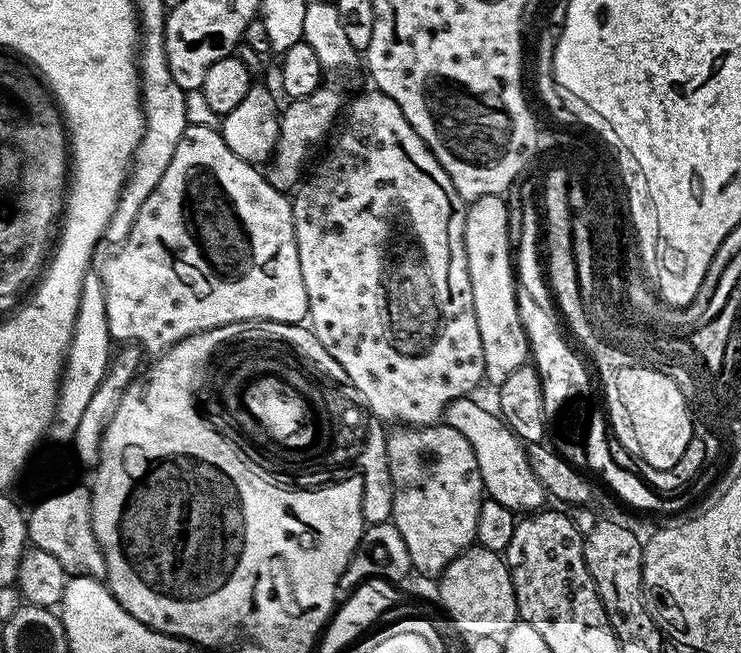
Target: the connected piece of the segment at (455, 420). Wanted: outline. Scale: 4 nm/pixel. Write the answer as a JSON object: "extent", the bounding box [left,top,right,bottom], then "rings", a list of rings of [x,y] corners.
{"extent":[442,398,546,514],"rings":[[[465,398],[450,402],[442,420],[443,423],[456,428],[458,434],[466,438],[466,442],[470,442],[474,450],[474,458],[478,458],[478,470],[484,483],[485,493],[491,499],[502,502],[502,506],[512,509],[516,514],[531,514],[543,509],[546,493],[542,482],[534,478],[534,470],[530,470],[525,445],[493,409],[492,412],[480,404],[475,404],[472,398]]]}

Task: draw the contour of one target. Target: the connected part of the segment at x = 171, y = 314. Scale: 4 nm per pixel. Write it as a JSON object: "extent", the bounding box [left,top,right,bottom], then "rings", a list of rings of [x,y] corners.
{"extent":[102,123,308,354],"rings":[[[189,123],[182,134],[182,142],[178,142],[178,150],[174,150],[174,158],[170,158],[170,166],[166,166],[166,174],[162,174],[162,182],[154,186],[154,194],[142,202],[142,210],[138,210],[138,218],[123,244],[102,267],[104,293],[106,294],[106,318],[113,341],[132,341],[140,344],[145,353],[159,354],[171,348],[179,340],[185,340],[198,332],[205,332],[218,326],[226,326],[243,320],[273,320],[283,324],[303,325],[308,320],[308,295],[306,282],[302,282],[302,266],[298,262],[298,246],[296,231],[292,221],[292,201],[283,191],[275,189],[268,181],[267,175],[260,172],[251,160],[243,160],[226,146],[223,131],[211,128],[208,124]]]}

